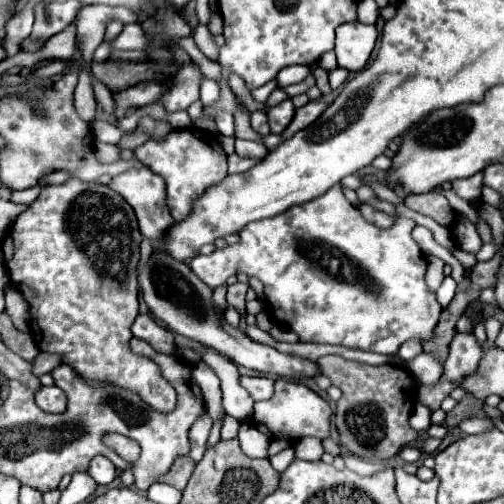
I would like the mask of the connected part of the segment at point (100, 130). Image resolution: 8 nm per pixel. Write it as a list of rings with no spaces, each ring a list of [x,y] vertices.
[[[94,120],[91,131],[95,140],[109,144],[116,144],[127,133],[109,122]]]

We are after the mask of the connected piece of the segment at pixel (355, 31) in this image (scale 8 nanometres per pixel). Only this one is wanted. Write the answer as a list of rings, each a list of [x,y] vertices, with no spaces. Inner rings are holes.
[[[355,21],[337,27],[335,53],[337,53],[339,67],[345,67],[349,71],[363,69],[375,47],[375,41],[377,41],[375,25],[365,25]]]

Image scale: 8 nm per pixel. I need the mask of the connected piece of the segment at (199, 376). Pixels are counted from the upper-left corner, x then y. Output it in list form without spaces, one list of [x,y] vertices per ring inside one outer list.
[[[203,361],[199,363],[191,363],[193,365],[193,375],[195,381],[199,383],[203,395],[205,395],[205,403],[207,403],[207,413],[211,417],[211,421],[217,421],[221,415],[225,415],[225,409],[221,405],[221,387],[219,387],[219,377],[215,375],[215,371],[205,365]]]

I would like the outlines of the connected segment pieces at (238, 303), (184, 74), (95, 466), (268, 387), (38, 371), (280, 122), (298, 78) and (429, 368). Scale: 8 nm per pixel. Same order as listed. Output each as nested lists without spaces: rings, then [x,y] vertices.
[[[235,283],[235,285],[229,285],[227,289],[227,303],[231,307],[235,307],[235,311],[245,317],[247,311],[245,311],[245,293],[247,293],[249,285],[247,283]]]
[[[187,65],[187,67],[179,69],[175,79],[177,79],[177,83],[169,91],[165,91],[165,95],[159,99],[159,103],[163,103],[169,113],[183,111],[193,101],[199,99],[199,83],[201,83],[203,75],[197,65]]]
[[[97,455],[97,457],[91,461],[91,465],[89,465],[89,475],[91,475],[99,485],[107,485],[107,483],[111,483],[111,481],[117,477],[117,469],[115,469],[115,465],[113,465],[107,457]]]
[[[241,377],[239,381],[255,401],[263,401],[273,395],[273,379],[269,377]]]
[[[39,353],[33,361],[33,373],[35,375],[45,375],[45,373],[51,373],[57,365],[61,363],[61,359],[57,355],[51,355],[51,353]]]
[[[287,99],[275,107],[269,107],[267,115],[269,115],[271,133],[283,133],[295,115],[295,107],[293,107],[291,99]]]
[[[293,65],[282,69],[277,77],[277,83],[280,87],[287,87],[289,85],[302,82],[313,71],[306,65]]]
[[[421,353],[407,361],[407,369],[421,385],[433,385],[443,377],[443,361],[429,353]]]

